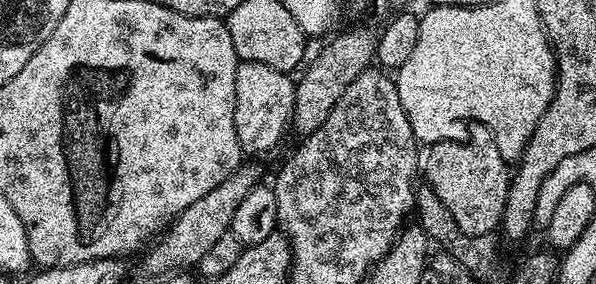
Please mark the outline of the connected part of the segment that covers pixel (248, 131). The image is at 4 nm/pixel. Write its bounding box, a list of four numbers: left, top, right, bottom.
[235,62,296,156]

